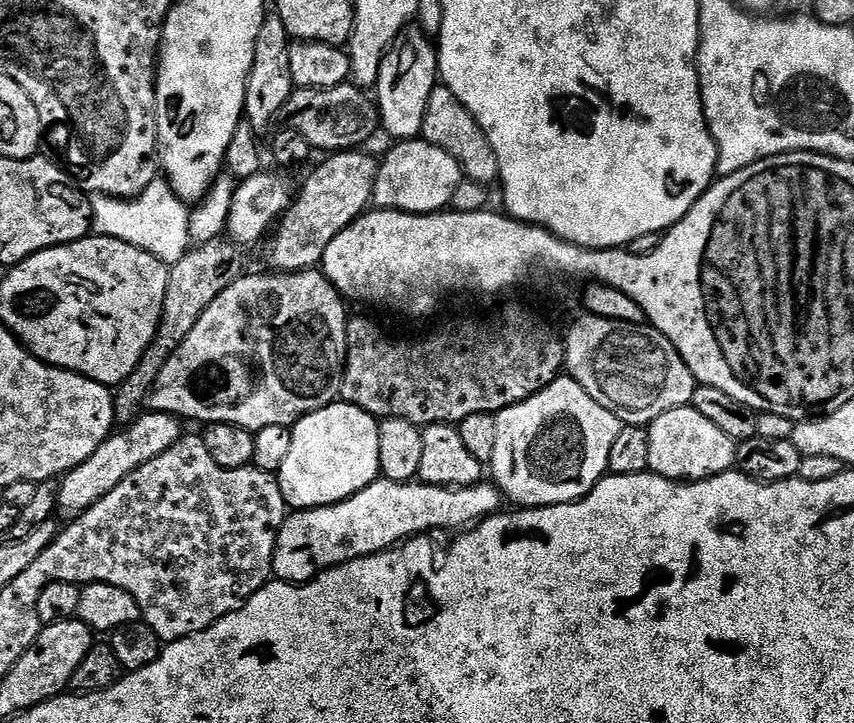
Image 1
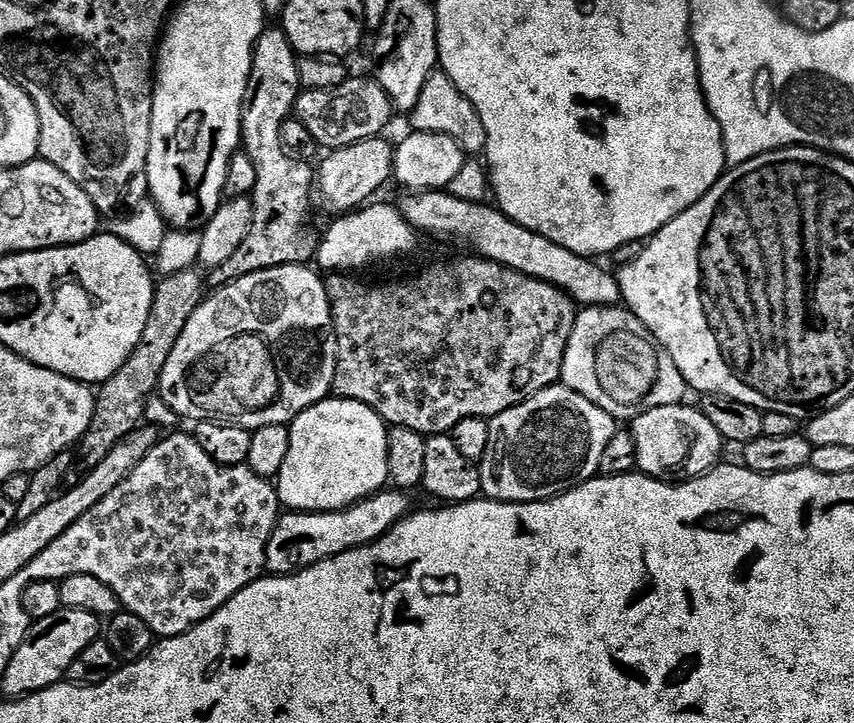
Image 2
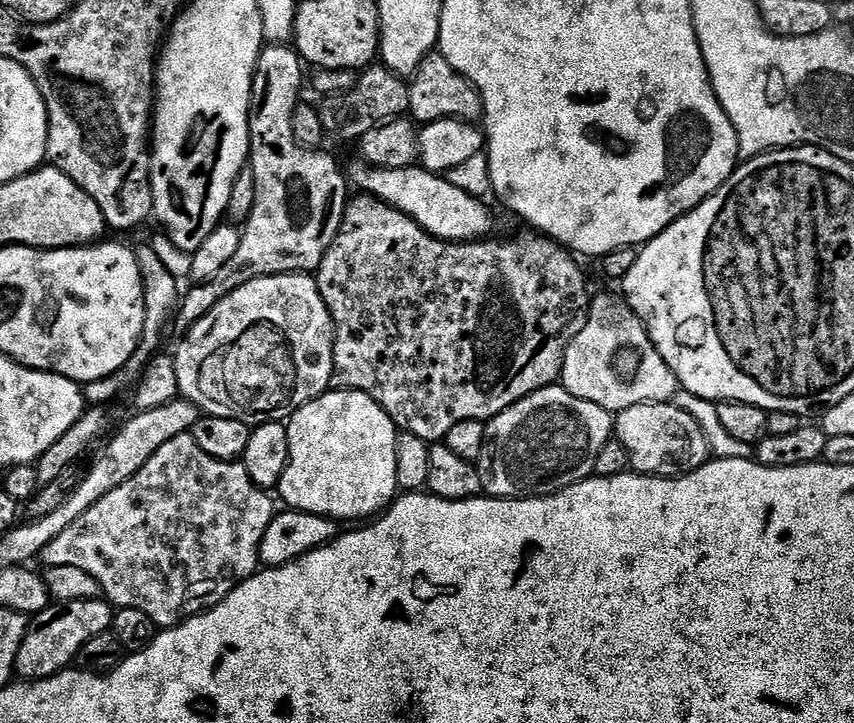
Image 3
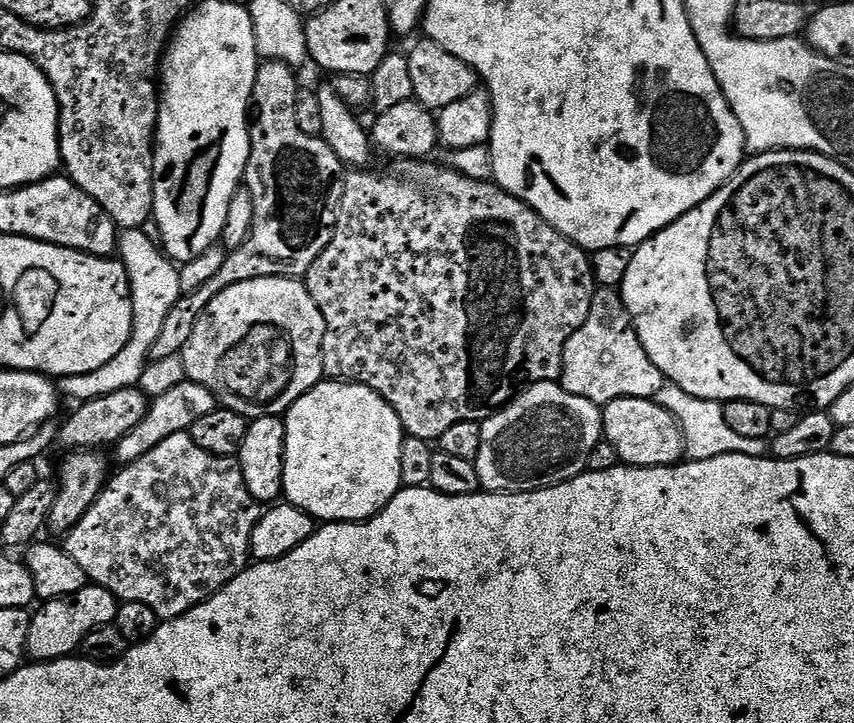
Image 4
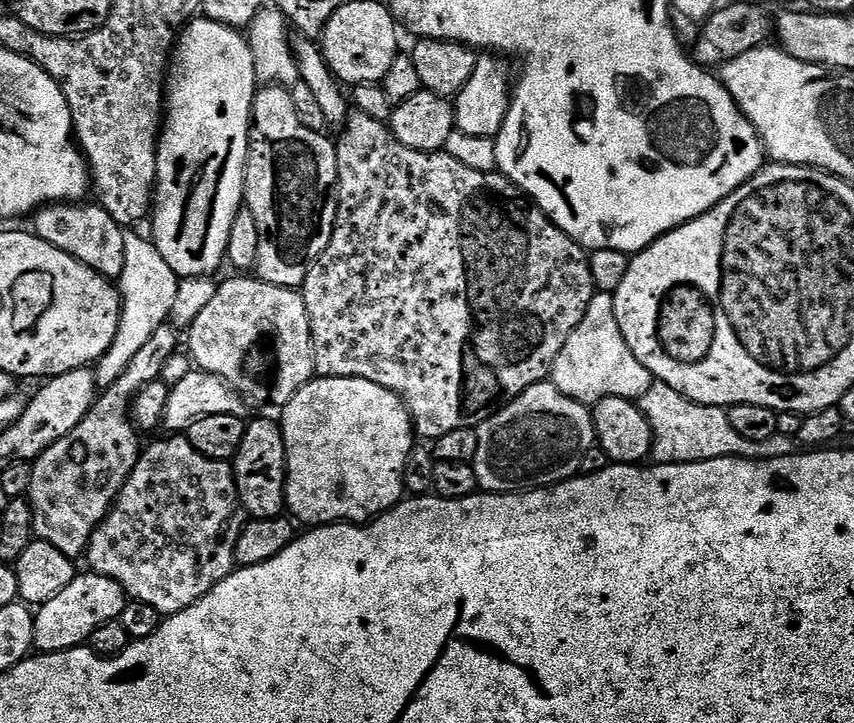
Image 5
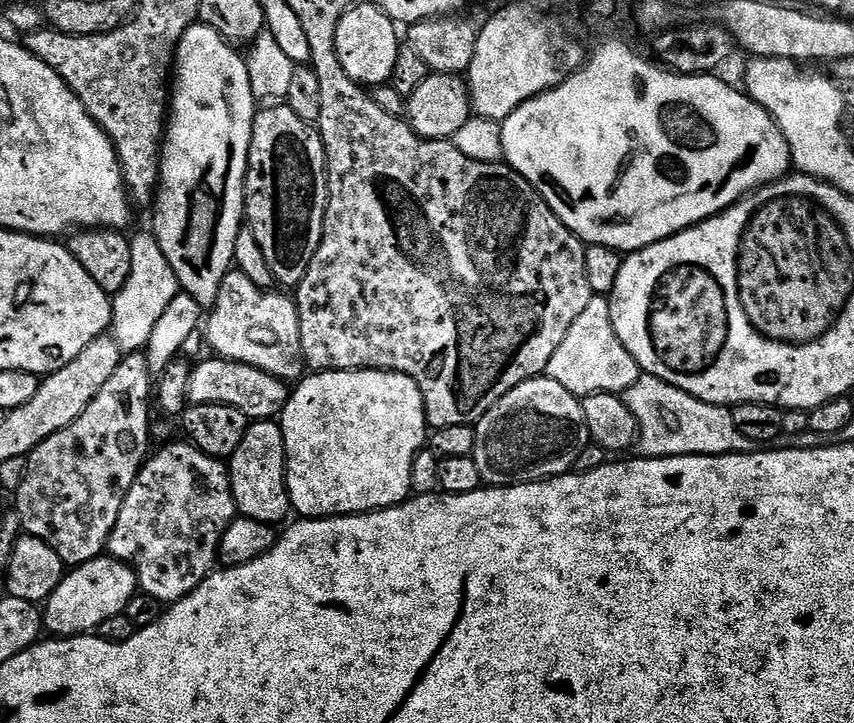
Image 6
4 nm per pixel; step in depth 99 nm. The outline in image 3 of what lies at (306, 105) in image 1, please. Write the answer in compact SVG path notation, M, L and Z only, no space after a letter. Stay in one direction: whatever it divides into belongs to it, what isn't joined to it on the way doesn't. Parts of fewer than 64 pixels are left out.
M376 62L359 73L357 82L348 92L328 94L319 101L320 117L325 133L340 140L359 141L370 130L388 120L398 120L409 115L410 90L405 77L394 74L383 64Z

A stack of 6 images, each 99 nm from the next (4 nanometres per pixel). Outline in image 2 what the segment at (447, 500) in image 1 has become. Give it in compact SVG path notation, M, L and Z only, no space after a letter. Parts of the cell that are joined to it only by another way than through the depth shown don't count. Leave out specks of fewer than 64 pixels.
M381 490L374 496L352 505L350 508L341 508L338 512L293 512L281 515L276 522L276 528L272 531L270 542L266 546L266 568L269 573L277 576L291 576L301 572L304 568L314 566L326 558L334 558L346 550L354 550L358 546L372 544L378 538L382 538L398 521L409 515L408 500L403 491Z

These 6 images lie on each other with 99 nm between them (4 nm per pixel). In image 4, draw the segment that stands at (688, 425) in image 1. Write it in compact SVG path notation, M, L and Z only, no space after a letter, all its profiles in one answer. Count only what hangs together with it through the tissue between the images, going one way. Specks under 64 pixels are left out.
M618 398L603 405L603 439L619 454L625 465L633 468L668 468L685 459L684 435L680 423L655 399Z

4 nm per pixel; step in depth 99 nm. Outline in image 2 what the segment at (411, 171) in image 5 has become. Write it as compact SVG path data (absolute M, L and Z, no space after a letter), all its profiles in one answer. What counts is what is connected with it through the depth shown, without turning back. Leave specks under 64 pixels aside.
M479 254L460 256L457 260L440 260L429 268L421 270L409 280L392 280L389 284L367 284L364 280L355 280L352 274L332 274L327 277L328 301L332 303L332 325L336 331L336 373L332 383L332 392L346 400L357 400L370 406L392 428L405 428L420 432L424 437L443 436L451 433L458 422L471 416L491 418L510 410L523 400L528 400L543 388L560 380L560 371L564 365L566 346L574 330L578 305L567 292L555 288L550 282L532 278L518 270L506 267L493 260L485 260Z

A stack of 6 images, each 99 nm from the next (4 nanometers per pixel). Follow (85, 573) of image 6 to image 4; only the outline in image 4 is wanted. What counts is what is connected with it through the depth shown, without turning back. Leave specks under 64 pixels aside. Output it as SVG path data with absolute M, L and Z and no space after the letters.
M89 583L78 594L64 596L61 600L49 600L36 612L28 624L27 655L33 661L62 660L71 657L79 649L86 634L99 628L107 628L115 621L118 601L114 594L97 584Z

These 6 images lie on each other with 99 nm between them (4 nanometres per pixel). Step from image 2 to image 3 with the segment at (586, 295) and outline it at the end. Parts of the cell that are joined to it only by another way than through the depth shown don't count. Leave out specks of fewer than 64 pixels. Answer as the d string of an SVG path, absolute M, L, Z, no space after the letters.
M359 162L349 169L348 176L353 185L360 187L361 193L375 196L383 204L396 208L406 214L422 230L426 230L439 240L453 242L471 242L488 238L492 232L492 212L484 205L483 199L450 186L447 175L438 172L427 172L423 166L411 168L374 168L367 162Z

